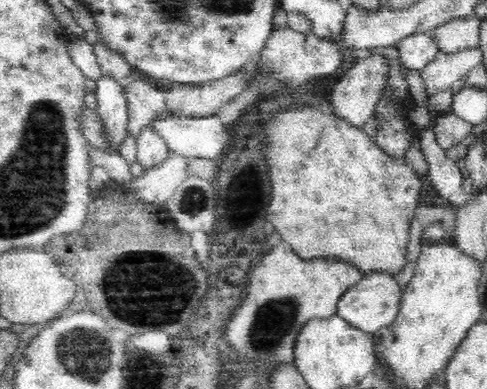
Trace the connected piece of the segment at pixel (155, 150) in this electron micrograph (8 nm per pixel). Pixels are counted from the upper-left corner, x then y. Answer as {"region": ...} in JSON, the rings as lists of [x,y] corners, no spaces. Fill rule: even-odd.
{"region":[[[151,124],[143,127],[136,140],[137,160],[145,171],[159,165],[168,156],[169,148],[165,140]]]}

